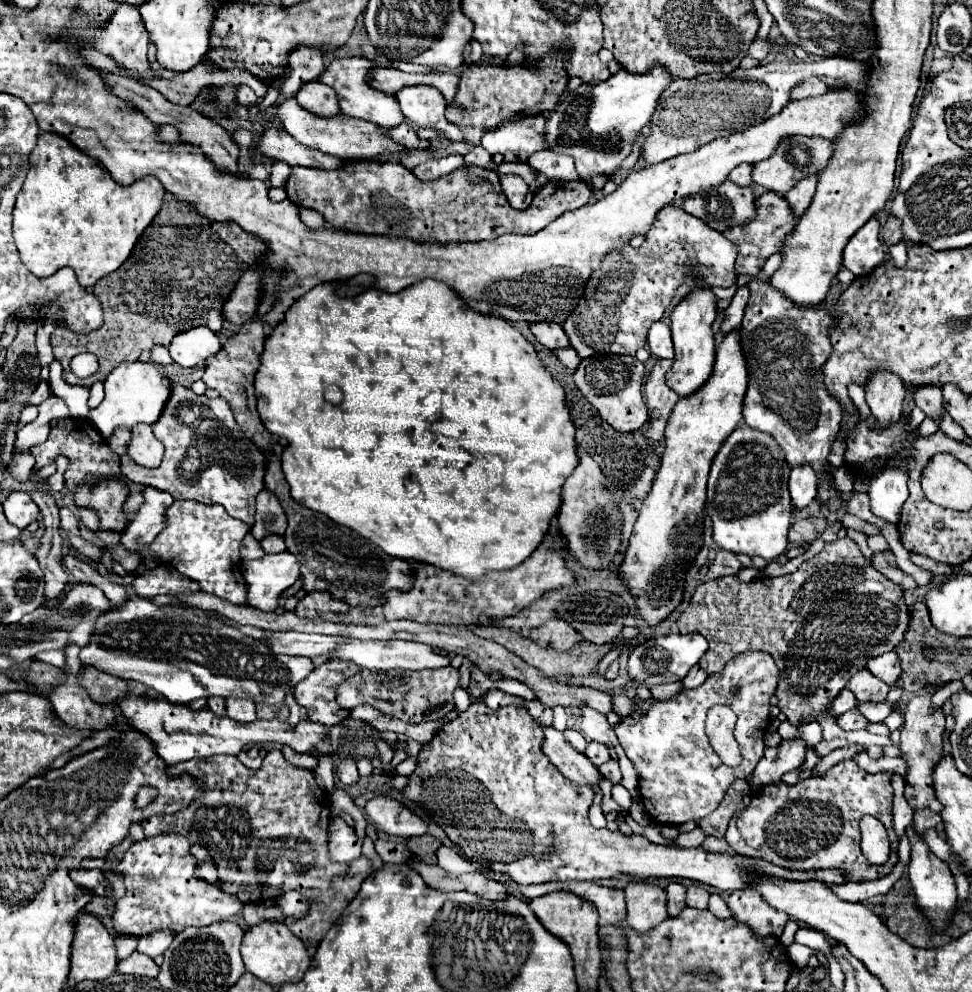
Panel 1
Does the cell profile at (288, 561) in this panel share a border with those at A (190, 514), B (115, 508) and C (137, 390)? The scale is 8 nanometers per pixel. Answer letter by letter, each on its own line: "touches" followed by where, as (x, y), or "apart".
A: touches (245, 582)
B: apart
C: apart

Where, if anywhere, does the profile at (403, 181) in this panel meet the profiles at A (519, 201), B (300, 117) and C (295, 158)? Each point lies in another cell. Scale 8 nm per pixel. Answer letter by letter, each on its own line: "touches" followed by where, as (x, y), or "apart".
A: touches (507, 199)
B: touches (368, 159)
C: touches (324, 168)

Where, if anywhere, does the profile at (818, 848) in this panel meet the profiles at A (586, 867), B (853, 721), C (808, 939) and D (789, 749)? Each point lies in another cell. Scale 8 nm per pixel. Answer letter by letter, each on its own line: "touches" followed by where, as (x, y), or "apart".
A: touches (788, 868)
B: apart
C: apart
D: touches (767, 785)

